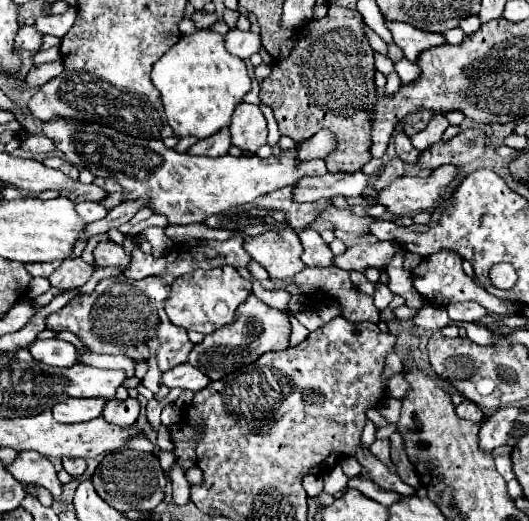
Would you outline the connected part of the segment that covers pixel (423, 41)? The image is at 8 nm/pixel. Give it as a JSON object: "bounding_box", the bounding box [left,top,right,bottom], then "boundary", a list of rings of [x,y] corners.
{"bounding_box":[387,21,445,63],"boundary":[[[393,21],[393,23],[387,23],[387,27],[393,33],[395,43],[403,49],[405,57],[411,63],[417,63],[417,57],[421,55],[421,51],[431,49],[431,47],[439,47],[445,43],[445,37],[441,33],[427,33],[427,31],[415,29],[409,23]]]}

